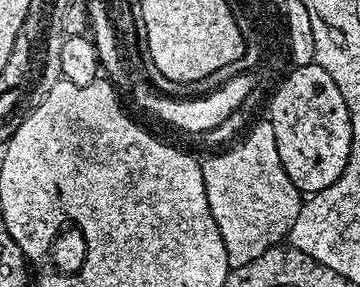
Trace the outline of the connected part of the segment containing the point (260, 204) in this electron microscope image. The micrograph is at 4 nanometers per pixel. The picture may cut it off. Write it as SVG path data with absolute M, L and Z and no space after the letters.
M263 119L260 125L253 126L251 134L236 149L204 160L202 166L209 211L213 211L213 219L221 231L230 268L251 263L269 248L288 240L304 198L293 179L285 175L285 167L281 167L270 120Z

